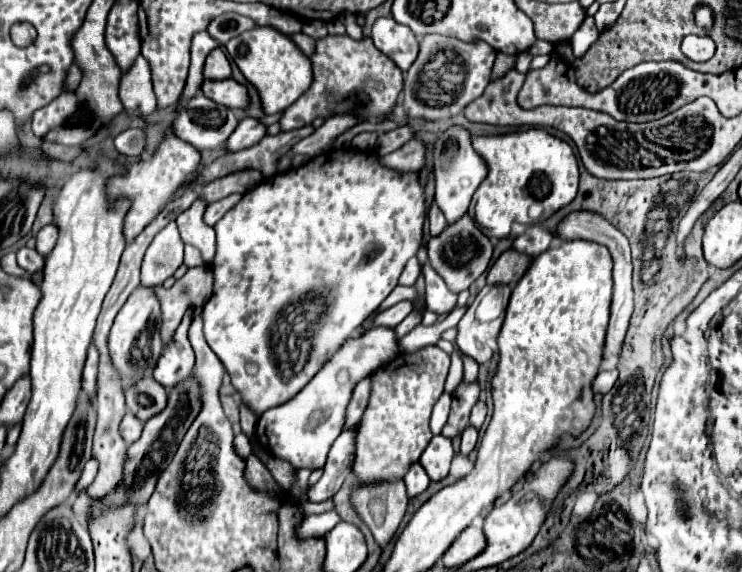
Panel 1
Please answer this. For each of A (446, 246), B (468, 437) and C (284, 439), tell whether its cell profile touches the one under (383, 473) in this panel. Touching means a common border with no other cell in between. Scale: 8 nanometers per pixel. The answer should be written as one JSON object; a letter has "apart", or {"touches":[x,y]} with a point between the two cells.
{"A":"apart","B":"apart","C":{"touches":[383,364]}}

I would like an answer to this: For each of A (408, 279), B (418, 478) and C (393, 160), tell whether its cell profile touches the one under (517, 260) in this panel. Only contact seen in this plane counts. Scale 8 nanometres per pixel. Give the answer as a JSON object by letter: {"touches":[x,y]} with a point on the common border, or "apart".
{"A":"apart","B":"apart","C":"apart"}

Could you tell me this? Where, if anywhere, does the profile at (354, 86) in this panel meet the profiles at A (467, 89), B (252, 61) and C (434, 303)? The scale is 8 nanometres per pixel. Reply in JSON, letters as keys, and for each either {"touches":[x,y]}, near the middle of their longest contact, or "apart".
{"A":{"touches":[402,87]},"B":{"touches":[306,89]},"C":"apart"}

